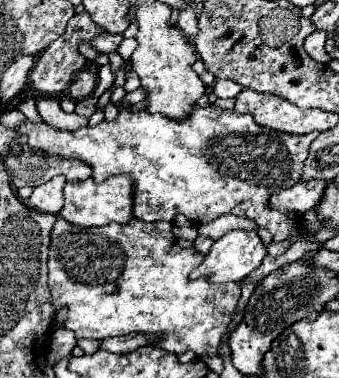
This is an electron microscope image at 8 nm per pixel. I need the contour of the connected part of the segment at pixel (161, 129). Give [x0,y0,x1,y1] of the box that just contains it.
[16,105,318,241]

